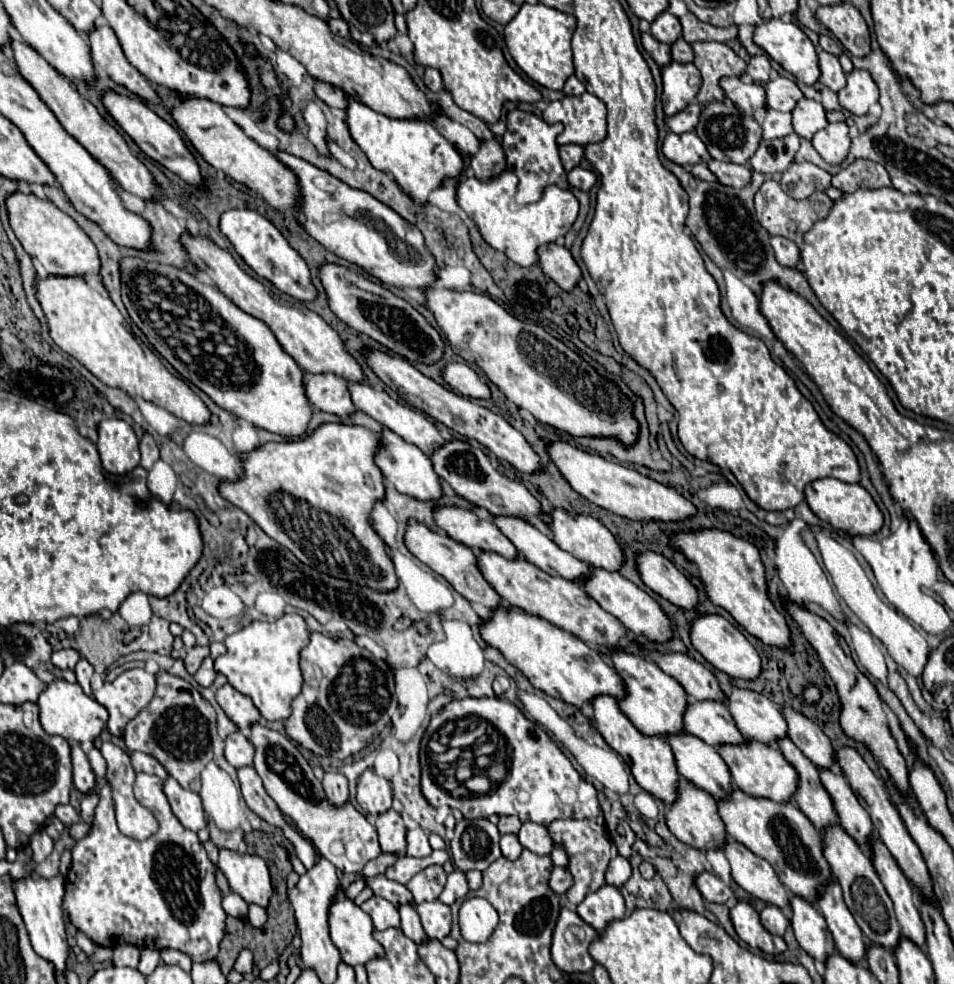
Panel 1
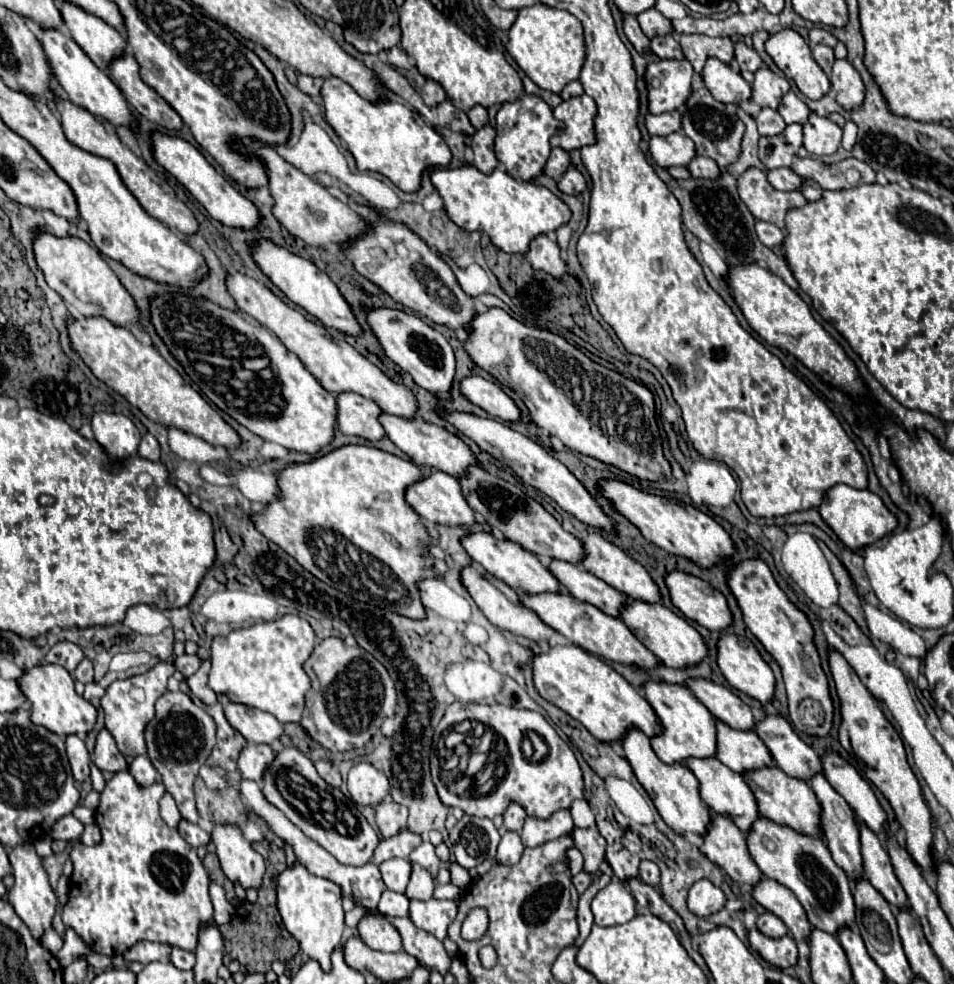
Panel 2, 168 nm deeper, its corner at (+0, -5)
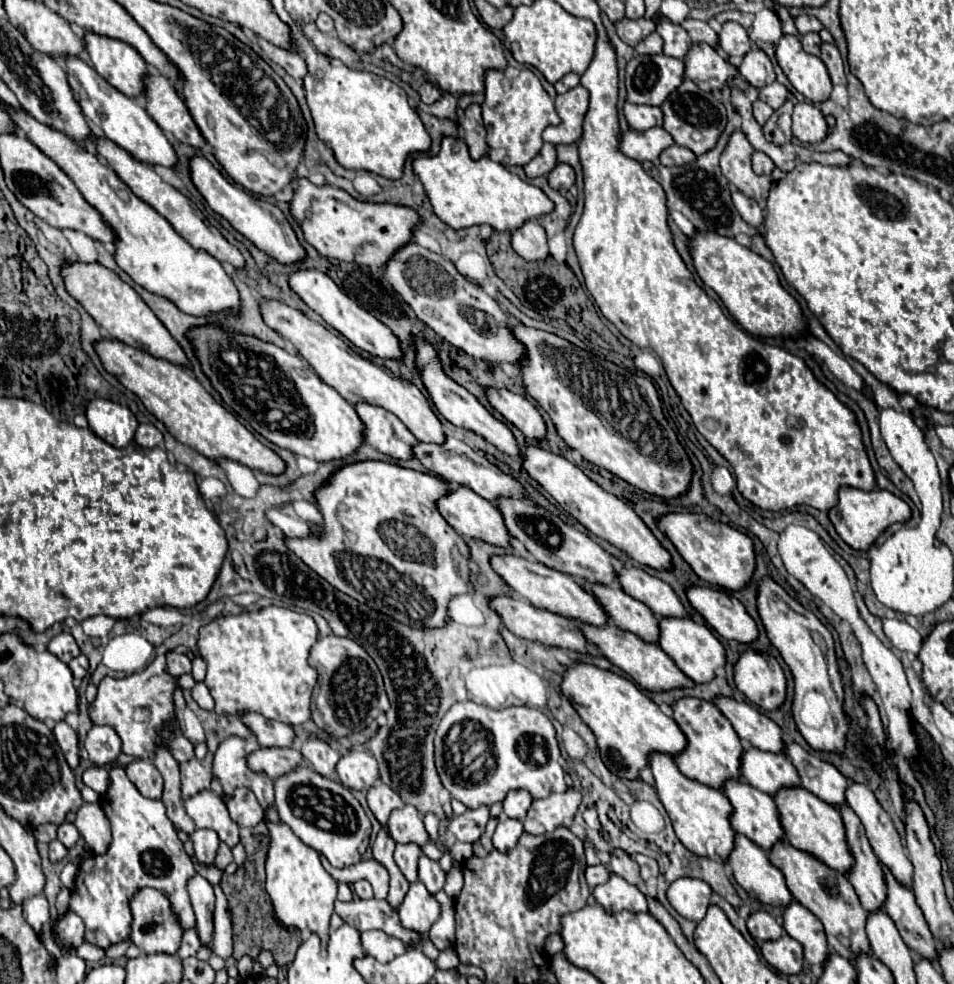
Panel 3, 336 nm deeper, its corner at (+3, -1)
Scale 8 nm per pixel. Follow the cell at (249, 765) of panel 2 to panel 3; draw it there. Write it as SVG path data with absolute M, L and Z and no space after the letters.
M260 748L250 754L250 768L262 770L270 778L280 778L296 770L304 762L304 756L294 748Z

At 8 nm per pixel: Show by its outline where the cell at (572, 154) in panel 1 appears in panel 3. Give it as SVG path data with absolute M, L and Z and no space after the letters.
M544 144L542 150L524 166L524 172L528 178L538 178L538 176L548 176L548 172L556 166L556 150L552 144Z

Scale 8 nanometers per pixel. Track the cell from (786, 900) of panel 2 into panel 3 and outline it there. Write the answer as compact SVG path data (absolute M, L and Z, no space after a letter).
M798 902L784 908L784 930L804 946L806 962L820 968L824 966L830 956L830 946L822 922L808 908Z

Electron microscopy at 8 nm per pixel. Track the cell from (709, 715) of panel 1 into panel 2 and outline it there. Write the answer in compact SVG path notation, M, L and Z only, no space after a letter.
M717 720L717 752L715 756L729 766L733 772L741 774L747 770L771 766L773 760L765 750L765 744L751 730L737 730L729 724Z

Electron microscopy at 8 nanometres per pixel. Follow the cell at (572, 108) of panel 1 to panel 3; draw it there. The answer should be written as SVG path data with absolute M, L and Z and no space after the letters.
M584 86L570 88L564 94L556 96L556 112L560 116L558 126L544 130L542 138L550 144L572 144L582 136L582 122L588 110L588 90Z

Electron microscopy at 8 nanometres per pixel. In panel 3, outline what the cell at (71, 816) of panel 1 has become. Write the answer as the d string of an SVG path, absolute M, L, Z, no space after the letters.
M62 822L62 824L58 826L58 840L60 840L68 850L78 842L78 838L80 838L80 832L76 830L74 824Z

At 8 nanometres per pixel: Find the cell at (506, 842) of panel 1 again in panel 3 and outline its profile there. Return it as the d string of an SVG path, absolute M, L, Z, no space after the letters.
M502 818L496 826L496 832L492 836L492 844L496 850L500 852L508 852L516 846L520 834L524 832L524 826L520 820L514 820L514 818Z

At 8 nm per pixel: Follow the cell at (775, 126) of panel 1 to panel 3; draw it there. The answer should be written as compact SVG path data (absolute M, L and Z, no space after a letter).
M756 100L754 102L754 118L758 120L758 124L764 124L770 118L772 112L774 110L770 106L766 106L766 102L762 102L762 100Z

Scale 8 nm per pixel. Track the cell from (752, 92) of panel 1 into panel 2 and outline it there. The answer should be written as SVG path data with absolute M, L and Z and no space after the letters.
M709 58L703 70L703 82L723 104L743 104L751 98L751 84L745 82L739 74L735 74L727 64L717 62L715 58Z

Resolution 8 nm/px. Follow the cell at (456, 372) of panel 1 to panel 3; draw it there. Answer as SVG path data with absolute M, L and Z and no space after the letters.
M508 390L486 392L488 402L508 420L512 422L528 440L544 440L546 438L546 422L538 408L522 394L514 394Z

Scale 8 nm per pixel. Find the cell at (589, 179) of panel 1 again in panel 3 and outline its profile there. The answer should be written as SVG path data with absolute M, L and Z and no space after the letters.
M556 164L552 168L552 172L548 174L548 184L554 190L566 192L574 184L574 170L572 170L572 166L568 166L568 164Z

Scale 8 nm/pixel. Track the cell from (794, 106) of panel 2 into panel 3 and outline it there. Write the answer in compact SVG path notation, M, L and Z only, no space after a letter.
M772 82L772 84L760 88L760 96L758 96L758 98L760 98L762 102L770 104L774 110L778 110L778 106L782 106L782 102L786 102L788 90L786 90L780 82Z

